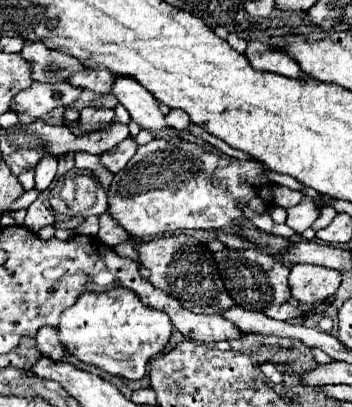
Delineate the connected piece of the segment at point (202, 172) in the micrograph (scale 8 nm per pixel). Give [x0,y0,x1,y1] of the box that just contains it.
[107,138,275,238]

